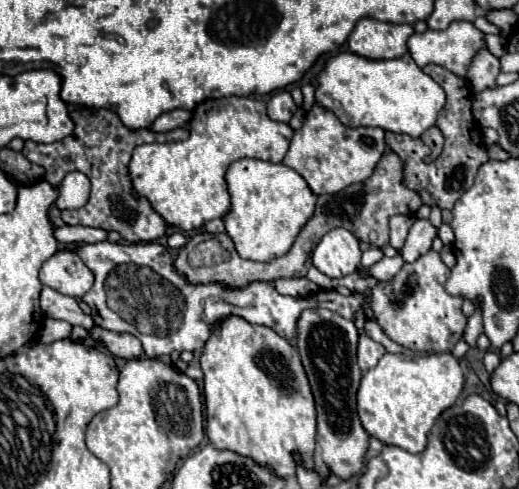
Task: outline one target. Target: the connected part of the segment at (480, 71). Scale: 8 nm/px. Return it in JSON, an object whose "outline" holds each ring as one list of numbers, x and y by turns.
{"outline":[[487,49,479,51,467,71,467,81,473,93,481,93,485,89,495,87,495,79,499,75,499,59,491,55]]}

